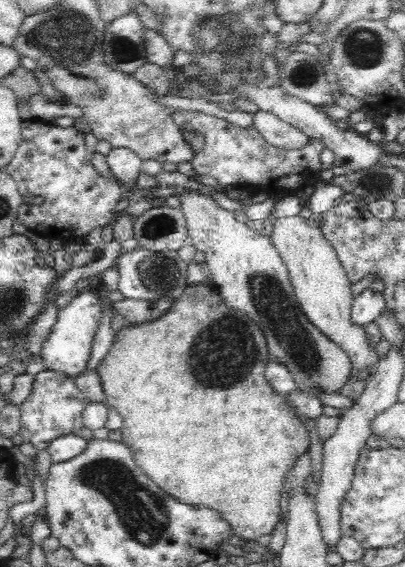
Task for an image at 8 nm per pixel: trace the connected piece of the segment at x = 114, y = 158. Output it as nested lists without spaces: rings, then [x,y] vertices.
[[[113,148],[105,157],[113,177],[128,187],[137,187],[136,179],[140,175],[143,161],[141,157],[125,148]]]

